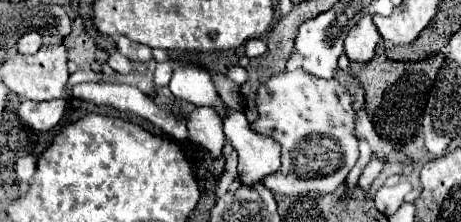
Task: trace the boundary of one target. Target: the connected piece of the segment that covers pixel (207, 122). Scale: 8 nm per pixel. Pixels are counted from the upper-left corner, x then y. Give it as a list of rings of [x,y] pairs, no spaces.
[[[213,106],[195,108],[189,116],[187,130],[189,130],[191,142],[207,148],[213,158],[219,156],[225,144],[225,134],[223,134],[221,118],[217,118],[217,110],[213,110]]]

